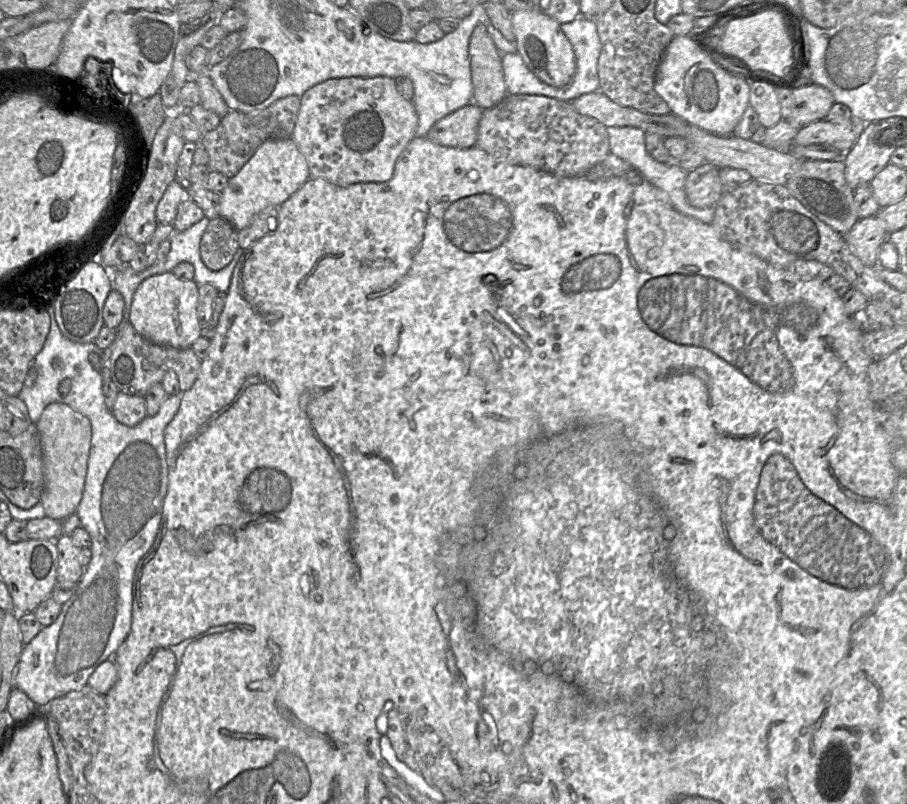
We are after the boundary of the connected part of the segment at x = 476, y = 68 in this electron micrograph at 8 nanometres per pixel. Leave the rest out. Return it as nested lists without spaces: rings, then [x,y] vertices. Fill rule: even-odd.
[[[480,23],[474,29],[469,44],[473,84],[473,103],[489,109],[508,96],[501,53],[495,45],[488,24]]]

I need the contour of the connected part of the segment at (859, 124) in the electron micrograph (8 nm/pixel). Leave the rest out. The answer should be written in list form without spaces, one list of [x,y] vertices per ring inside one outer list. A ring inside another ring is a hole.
[[[852,118],[845,122],[818,120],[802,127],[793,140],[793,145],[829,144],[848,152],[856,143],[866,123]]]

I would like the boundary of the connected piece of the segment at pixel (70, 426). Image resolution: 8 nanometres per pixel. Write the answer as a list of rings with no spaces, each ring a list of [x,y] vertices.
[[[64,403],[48,404],[35,424],[40,437],[43,468],[43,491],[40,503],[45,516],[55,520],[64,520],[76,513],[82,498],[92,437],[91,424],[87,417]]]

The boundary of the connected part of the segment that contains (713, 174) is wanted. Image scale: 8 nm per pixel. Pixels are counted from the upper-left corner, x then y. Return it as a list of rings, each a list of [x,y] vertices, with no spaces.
[[[709,162],[688,172],[685,191],[690,205],[707,208],[717,203],[724,193],[719,172],[720,169]]]

